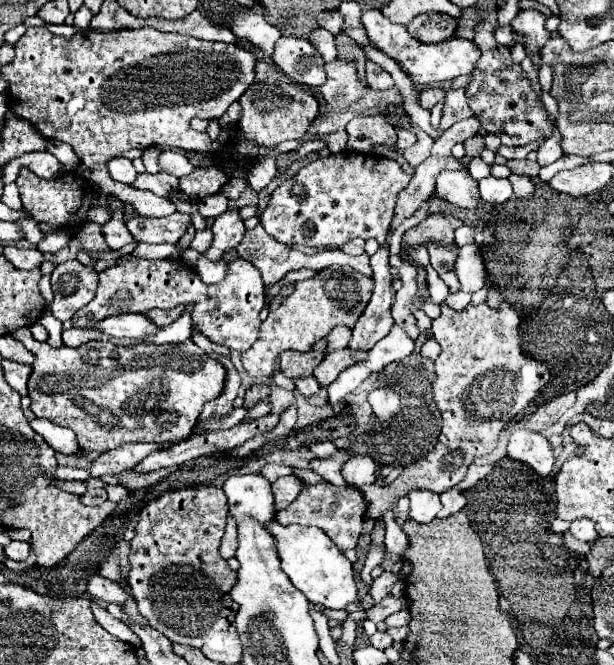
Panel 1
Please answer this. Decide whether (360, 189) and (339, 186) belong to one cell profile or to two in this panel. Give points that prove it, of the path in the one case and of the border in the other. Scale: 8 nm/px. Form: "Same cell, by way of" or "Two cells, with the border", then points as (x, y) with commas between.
Same cell, by way of (348, 182)

